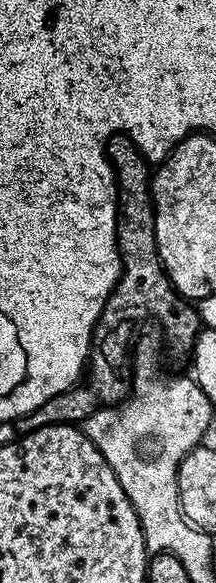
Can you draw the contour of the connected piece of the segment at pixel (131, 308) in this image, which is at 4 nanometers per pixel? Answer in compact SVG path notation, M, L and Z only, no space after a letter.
M115 134L110 137L109 140L106 141L106 154L110 161L110 167L114 169L116 173L116 199L118 201L118 257L122 259L122 271L118 277L118 285L115 286L113 292L111 292L110 297L106 299L106 304L102 307L102 312L98 315L98 320L94 324L94 335L90 337L90 355L88 357L88 376L90 372L90 388L82 388L83 386L75 386L70 389L68 392L62 392L58 396L54 397L53 400L50 400L47 404L42 408L37 408L35 412L29 412L27 416L23 416L21 420L17 421L16 428L19 433L25 434L28 432L34 432L38 428L42 428L46 425L48 421L50 422L74 422L77 421L77 416L79 418L85 418L90 415L91 412L94 411L96 407L96 401L94 401L94 392L99 396L101 403L106 406L113 406L123 400L126 399L128 395L128 368L126 372L125 364L128 364L128 356L126 360L126 343L131 340L135 335L134 332L134 323L137 322L141 316L155 316L158 319L158 324L162 327L161 335L164 337L166 335L166 340L170 343L170 348L174 352L185 352L189 353L194 346L194 340L197 338L198 333L200 331L200 321L198 316L198 309L195 307L193 303L187 302L183 297L179 296L177 292L174 291L170 280L166 277L166 269L162 267L162 259L158 256L158 247L156 246L156 222L154 221L154 206L152 203L152 168L149 168L146 165L146 160L142 157L142 152L137 148L134 144L135 141L131 139L129 135L126 134Z

